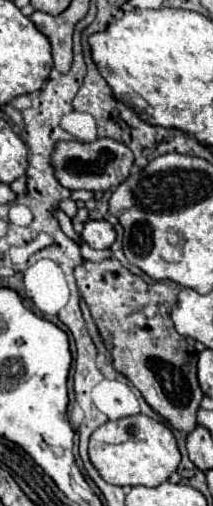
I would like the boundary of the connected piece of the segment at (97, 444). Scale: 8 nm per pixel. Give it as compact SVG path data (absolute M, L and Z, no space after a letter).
M142 413L132 417L122 417L116 421L106 421L104 425L100 425L90 435L88 455L92 465L100 473L100 477L106 483L120 485L120 487L126 487L126 485L158 487L160 483L168 481L170 473L174 473L180 463L180 451L172 431L166 425Z

